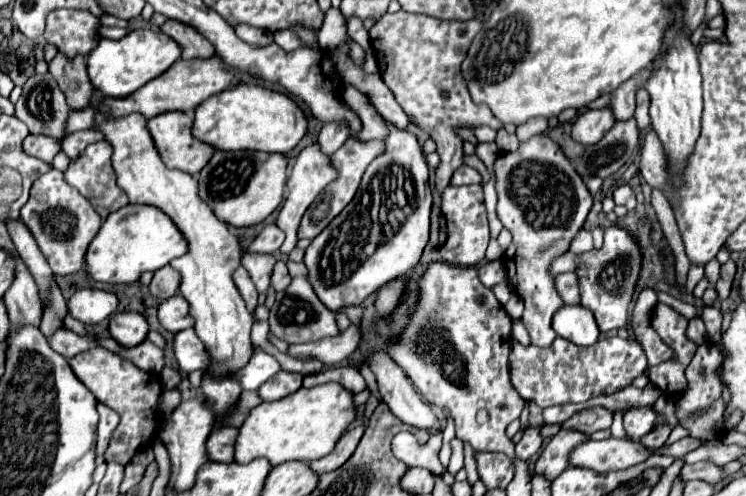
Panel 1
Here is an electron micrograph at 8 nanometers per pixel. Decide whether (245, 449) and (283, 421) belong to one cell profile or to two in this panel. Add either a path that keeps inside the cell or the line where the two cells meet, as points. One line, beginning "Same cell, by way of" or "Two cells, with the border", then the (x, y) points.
Same cell, by way of (264, 443)

